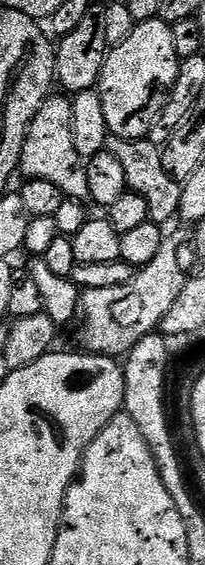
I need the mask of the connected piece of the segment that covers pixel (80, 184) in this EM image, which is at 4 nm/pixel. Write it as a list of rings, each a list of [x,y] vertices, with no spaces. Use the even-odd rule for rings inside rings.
[[[51,96],[40,108],[36,120],[32,120],[32,128],[28,128],[28,140],[24,140],[24,156],[22,157],[23,179],[39,178],[49,180],[60,188],[60,192],[70,200],[89,199],[88,172],[86,162],[76,152],[76,144],[72,141],[72,101],[69,97]]]

